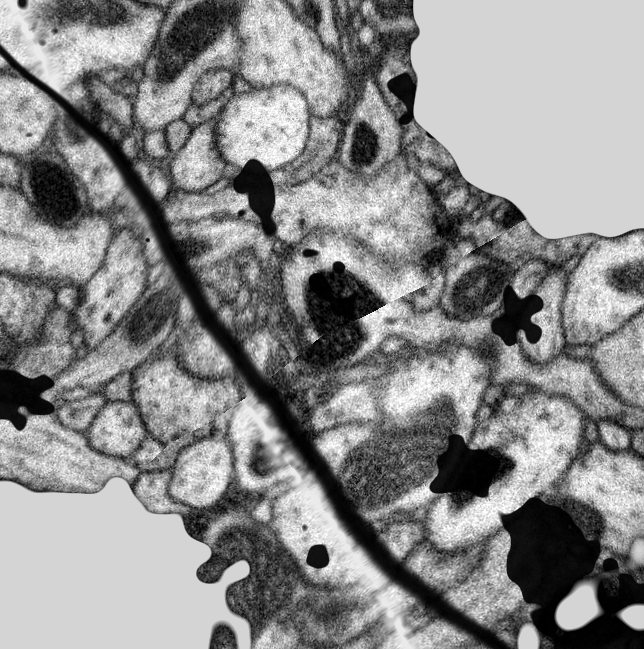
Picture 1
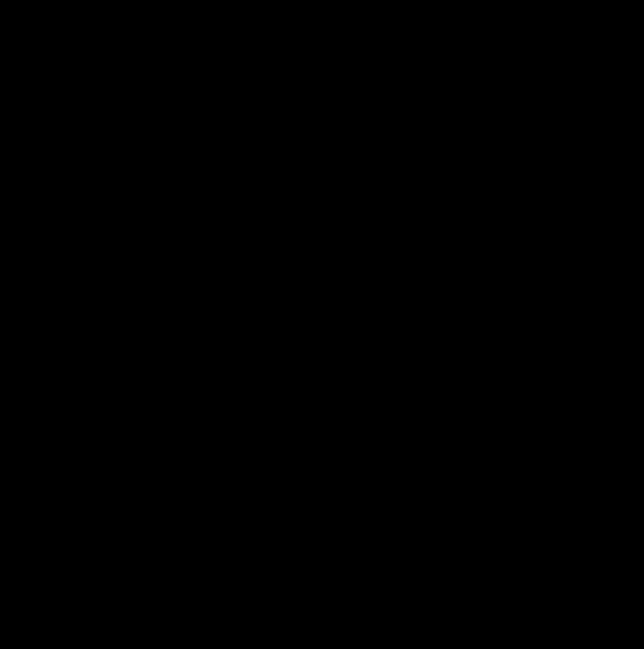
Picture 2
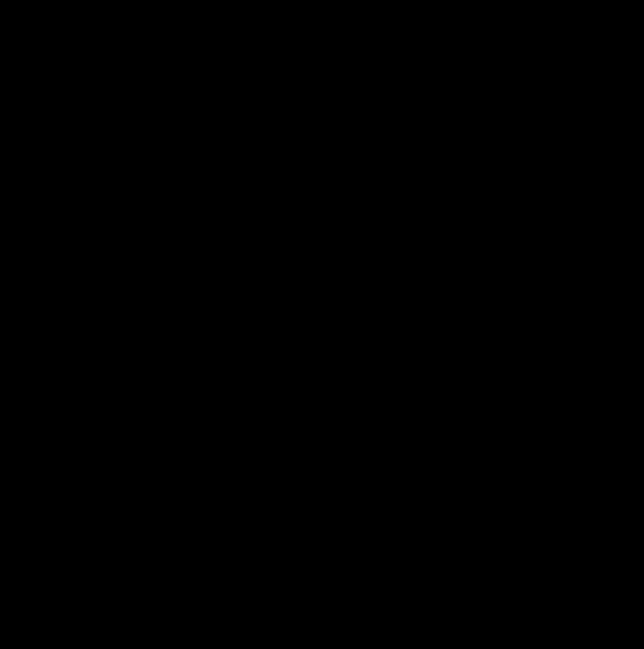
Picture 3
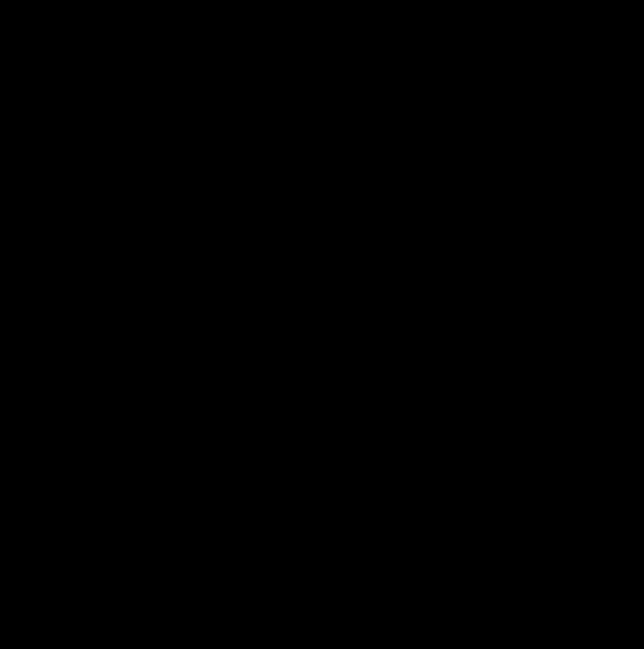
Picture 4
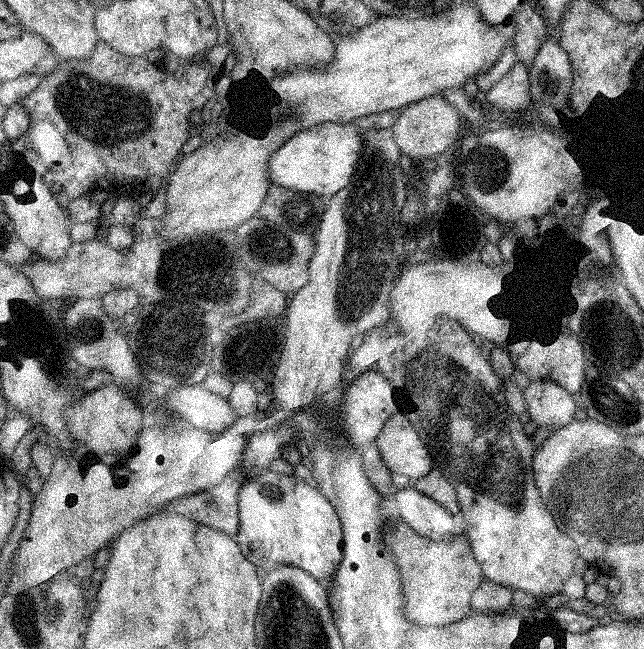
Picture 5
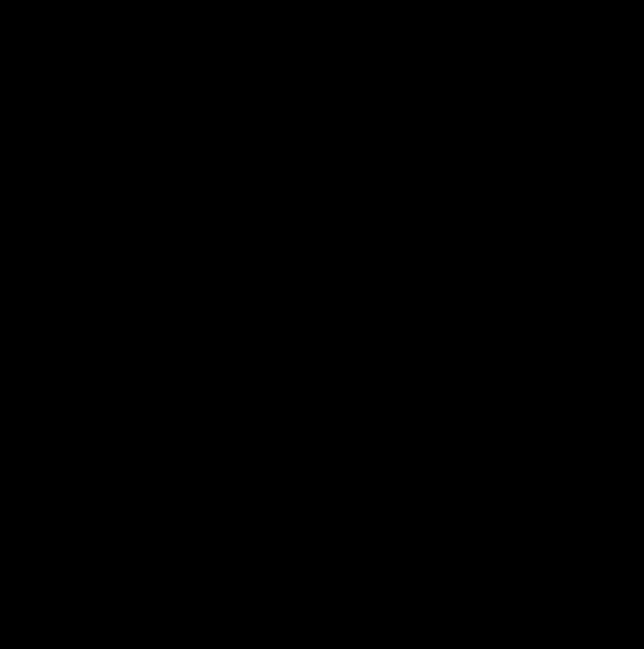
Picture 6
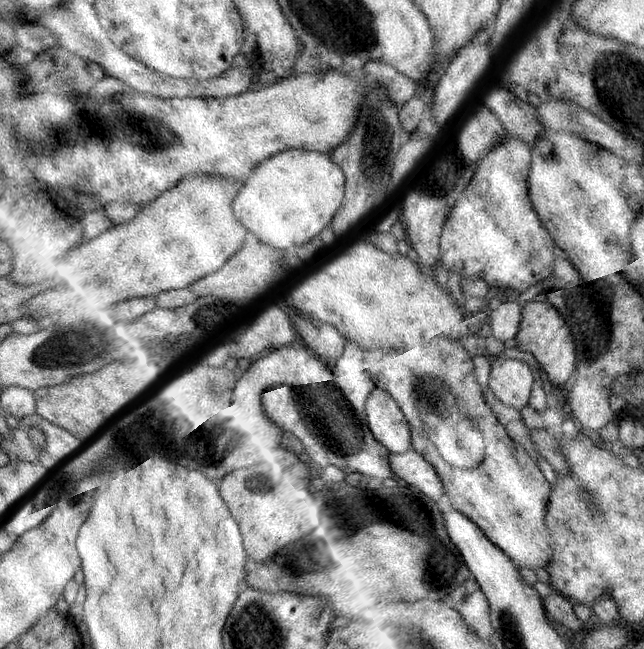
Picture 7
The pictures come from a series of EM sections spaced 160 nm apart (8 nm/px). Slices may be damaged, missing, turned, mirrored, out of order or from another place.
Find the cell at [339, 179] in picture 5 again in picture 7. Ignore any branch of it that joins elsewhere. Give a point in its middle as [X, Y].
[292, 197]

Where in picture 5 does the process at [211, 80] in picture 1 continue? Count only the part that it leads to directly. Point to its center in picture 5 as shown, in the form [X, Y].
[427, 127]

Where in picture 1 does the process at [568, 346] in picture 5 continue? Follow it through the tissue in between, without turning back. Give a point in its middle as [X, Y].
[181, 414]

